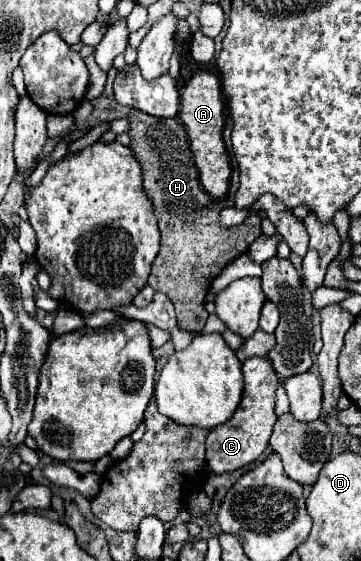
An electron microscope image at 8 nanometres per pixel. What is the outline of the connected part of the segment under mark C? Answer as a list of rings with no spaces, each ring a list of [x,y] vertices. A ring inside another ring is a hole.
[[[266,357],[246,359],[242,365],[242,375],[246,385],[244,385],[244,395],[242,395],[242,403],[238,405],[238,411],[226,423],[210,429],[206,437],[206,465],[212,473],[218,473],[218,475],[230,473],[254,463],[268,447],[268,439],[272,435],[272,427],[276,421],[274,393],[278,385],[278,375],[272,369],[270,359]]]

